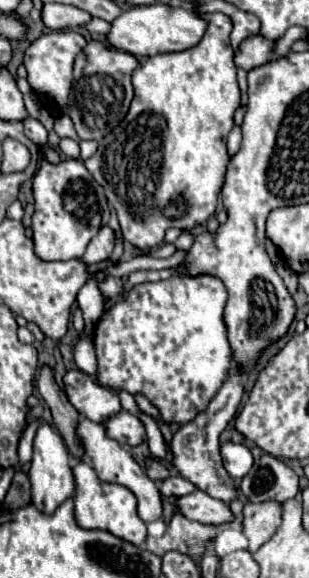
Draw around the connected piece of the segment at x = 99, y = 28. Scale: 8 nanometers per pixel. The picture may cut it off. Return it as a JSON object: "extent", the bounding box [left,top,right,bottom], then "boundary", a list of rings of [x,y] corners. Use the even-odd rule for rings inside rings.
{"extent":[83,18,111,40],"boundary":[[[93,18],[93,20],[91,20],[89,24],[85,24],[83,28],[89,30],[93,38],[101,38],[101,40],[105,40],[105,36],[107,36],[109,30],[111,30],[111,24],[105,22],[105,20],[101,20],[101,18]]]}

